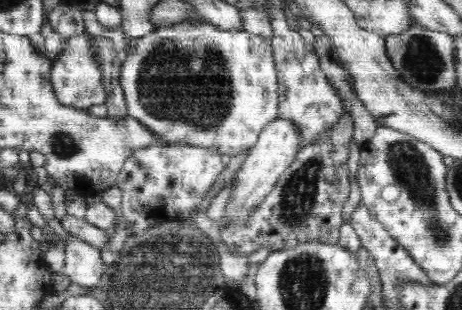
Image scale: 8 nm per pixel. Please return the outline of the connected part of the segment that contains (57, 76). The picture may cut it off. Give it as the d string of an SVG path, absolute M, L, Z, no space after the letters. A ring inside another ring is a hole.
M82 32L78 36L71 36L64 40L64 50L57 57L57 60L53 61L52 69L50 70L50 82L54 92L56 92L57 99L60 104L64 104L69 107L76 107L77 109L87 110L90 107L97 104L105 104L107 94L104 91L102 84L102 67L98 63L98 47L94 47L94 39L90 39L90 32Z

